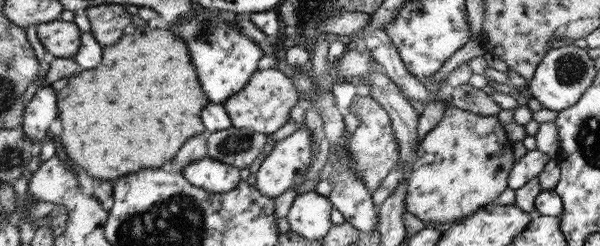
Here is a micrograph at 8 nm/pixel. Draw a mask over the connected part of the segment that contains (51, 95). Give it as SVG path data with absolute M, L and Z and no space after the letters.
M42 83L32 91L31 100L24 111L24 124L20 127L33 142L43 141L58 112L57 91L53 85Z

